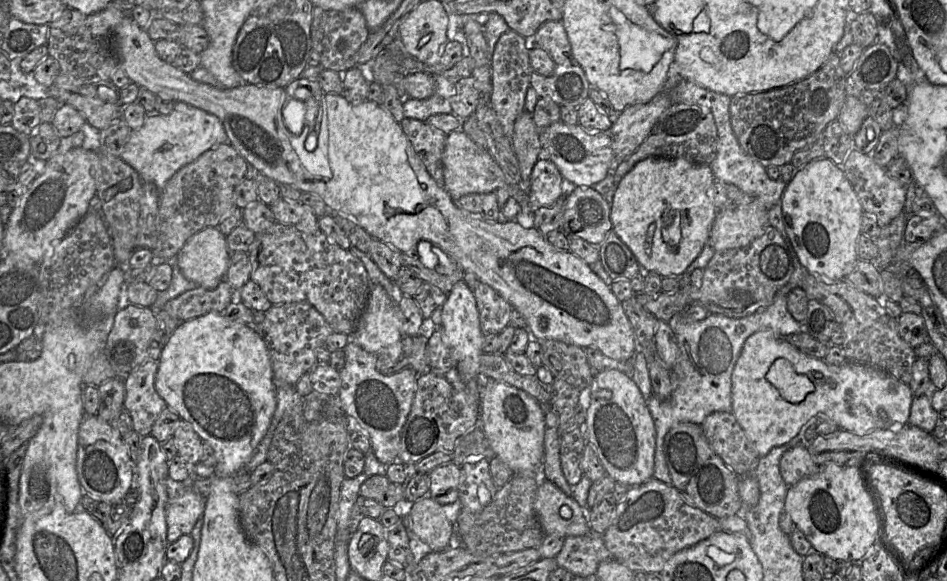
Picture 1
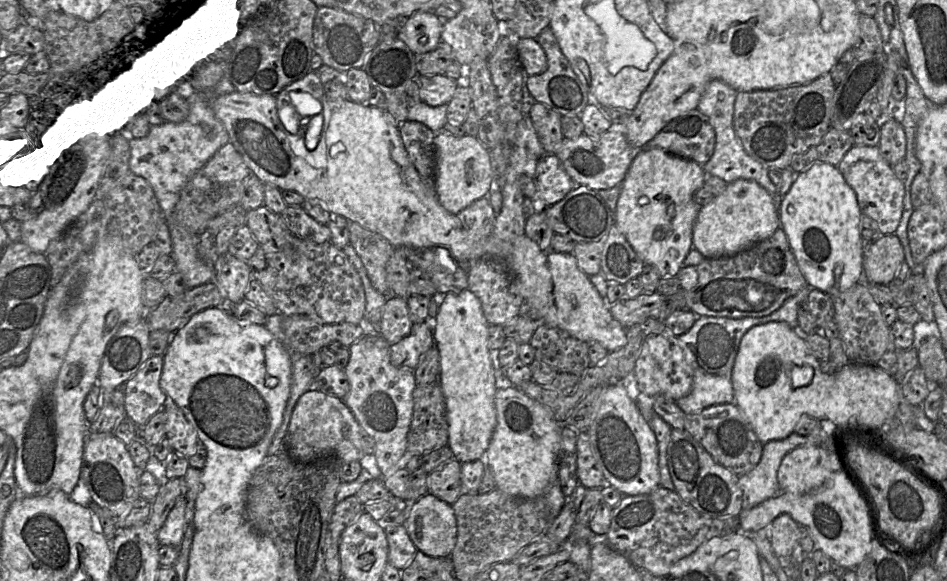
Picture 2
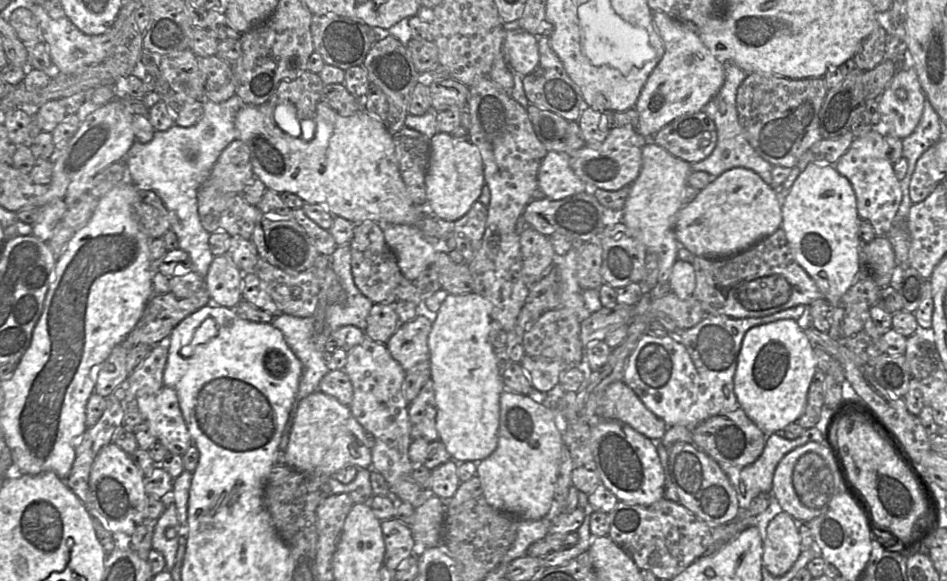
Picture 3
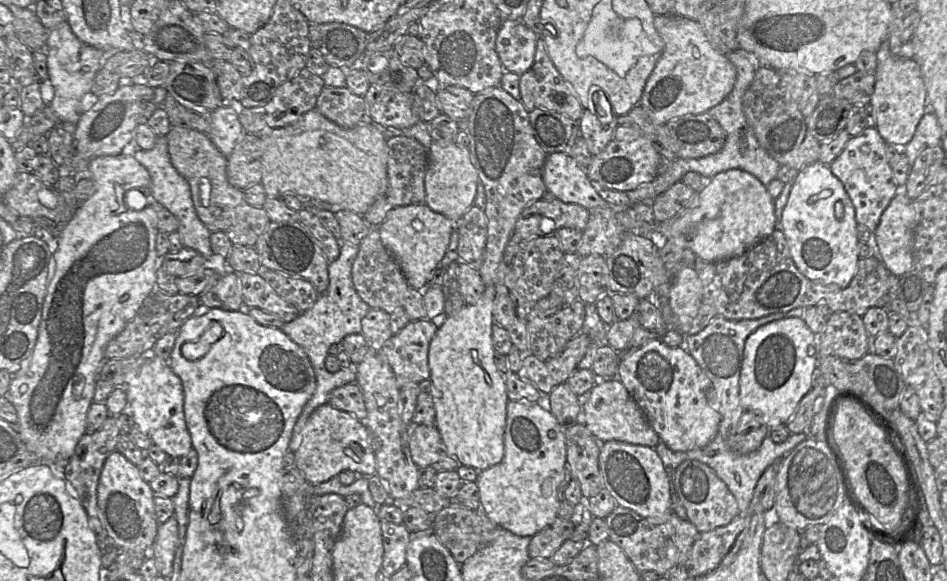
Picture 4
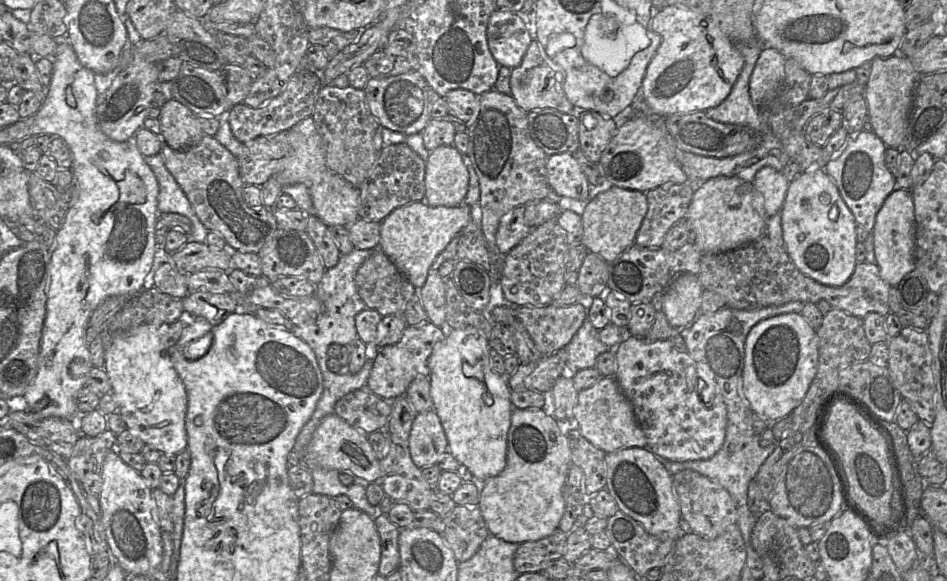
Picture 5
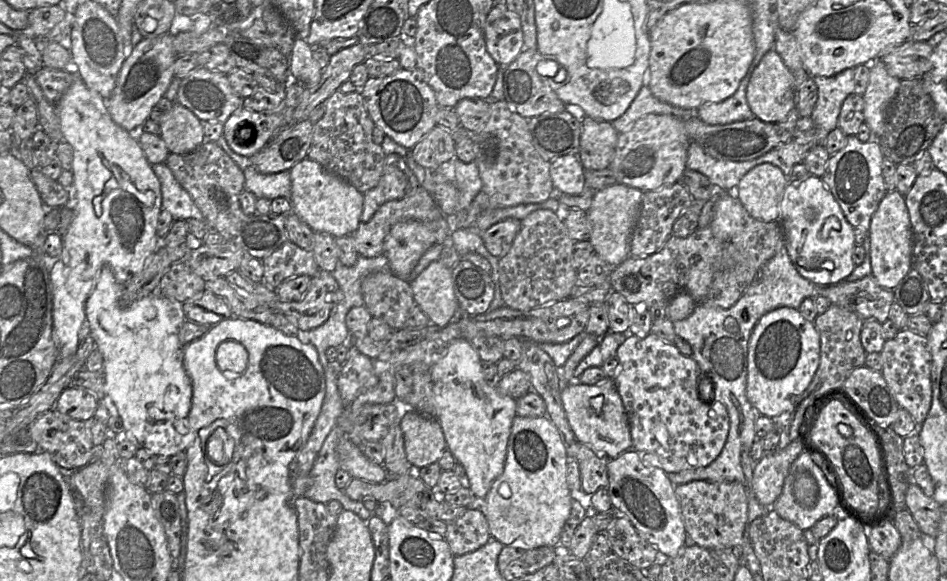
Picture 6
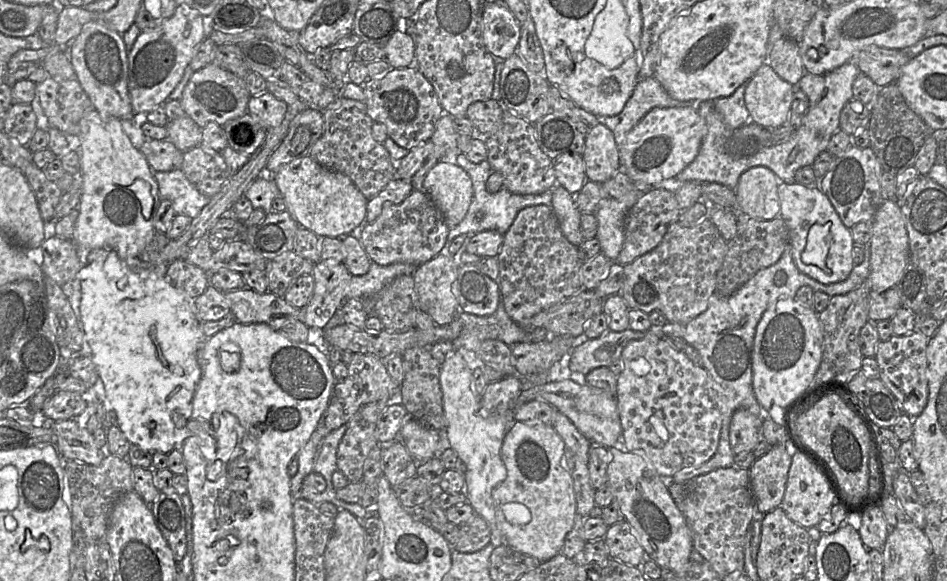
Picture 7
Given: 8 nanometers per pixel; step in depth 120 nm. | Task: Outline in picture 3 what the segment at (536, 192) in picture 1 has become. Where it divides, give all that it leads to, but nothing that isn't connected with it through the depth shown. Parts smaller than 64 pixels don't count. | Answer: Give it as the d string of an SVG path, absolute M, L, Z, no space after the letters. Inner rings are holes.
M547 152L538 171L538 187L550 200L563 200L586 192L587 184L582 181L570 165L566 153Z

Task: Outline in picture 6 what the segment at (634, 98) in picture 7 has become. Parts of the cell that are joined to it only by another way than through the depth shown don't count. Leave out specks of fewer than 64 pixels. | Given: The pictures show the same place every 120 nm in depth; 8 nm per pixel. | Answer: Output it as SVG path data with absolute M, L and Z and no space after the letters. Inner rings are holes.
M645 84L628 109L611 123L620 134L629 130L638 119L648 114L667 114L685 121L695 114L695 110L680 108L659 100L652 94L648 84Z

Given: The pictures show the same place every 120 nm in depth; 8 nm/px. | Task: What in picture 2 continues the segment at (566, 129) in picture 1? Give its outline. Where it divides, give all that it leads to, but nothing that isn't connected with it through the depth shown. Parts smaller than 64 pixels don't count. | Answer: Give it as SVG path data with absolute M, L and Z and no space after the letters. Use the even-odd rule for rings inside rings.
M612 125L608 131L599 137L589 137L586 134L575 139L564 137L556 155L576 184L599 191L610 189L623 182L639 149L642 148L635 148L628 142L625 135L625 125Z

